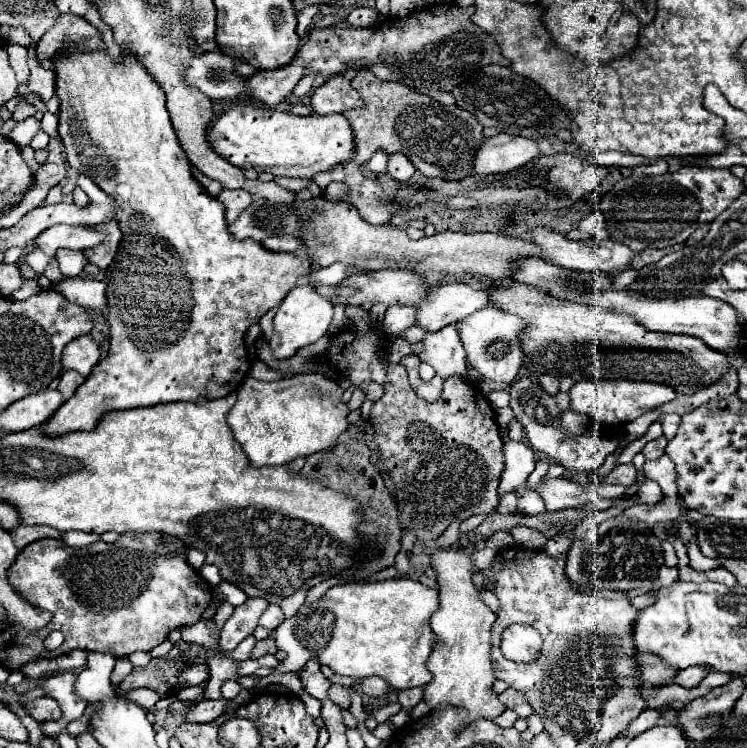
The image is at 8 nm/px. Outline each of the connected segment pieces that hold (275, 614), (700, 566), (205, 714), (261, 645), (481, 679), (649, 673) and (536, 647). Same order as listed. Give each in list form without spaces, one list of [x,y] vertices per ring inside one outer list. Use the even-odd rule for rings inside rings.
[[[269,604],[267,610],[261,614],[259,624],[261,624],[263,628],[267,628],[269,632],[273,632],[283,620],[285,620],[285,618],[283,618],[283,610],[281,610],[279,606],[275,606],[275,604]]]
[[[691,542],[687,545],[689,552],[689,565],[697,571],[708,571],[721,567],[717,560],[710,559],[702,554],[696,542]]]
[[[219,698],[219,700],[201,700],[197,702],[189,712],[187,712],[187,720],[189,722],[213,722],[215,718],[219,718],[221,714],[227,712],[229,708],[229,700]]]
[[[269,636],[269,638],[259,640],[259,642],[255,644],[251,658],[259,658],[259,656],[263,656],[263,654],[275,654],[275,652],[277,652],[277,646],[273,644],[273,638]]]
[[[467,544],[431,554],[441,604],[431,618],[431,630],[437,638],[437,644],[427,660],[433,680],[425,686],[425,702],[431,708],[445,708],[447,704],[453,704],[469,710],[473,718],[495,718],[505,710],[505,704],[501,704],[499,696],[493,692],[495,672],[491,662],[491,624],[495,622],[495,614],[479,598],[481,590],[473,584],[473,552],[475,548]]]
[[[637,648],[637,664],[639,664],[639,680],[649,686],[661,686],[661,684],[673,684],[675,676],[679,672],[673,672],[661,656],[653,656],[651,652],[641,652]]]
[[[513,624],[503,632],[501,650],[513,662],[533,662],[541,654],[541,634],[533,626]]]

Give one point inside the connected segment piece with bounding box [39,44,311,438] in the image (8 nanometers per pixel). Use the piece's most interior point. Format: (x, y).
(182, 293)

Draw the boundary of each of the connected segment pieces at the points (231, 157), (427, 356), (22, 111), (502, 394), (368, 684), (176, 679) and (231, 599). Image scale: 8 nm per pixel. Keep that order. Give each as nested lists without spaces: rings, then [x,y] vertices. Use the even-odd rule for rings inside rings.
[[[243,102],[213,118],[207,128],[207,142],[229,164],[291,178],[311,178],[315,172],[329,170],[353,156],[353,132],[341,114],[295,116]]]
[[[447,324],[435,334],[425,336],[425,350],[419,354],[421,362],[429,362],[437,376],[443,380],[447,376],[463,376],[467,378],[467,362],[465,350],[457,336],[457,324]]]
[[[16,94],[15,100],[16,100],[16,107],[14,111],[14,116],[20,115],[20,117],[13,117],[13,118],[17,120],[18,122],[33,116],[37,112],[37,110],[33,106],[28,105],[25,99],[20,98],[18,94]]]
[[[495,390],[487,398],[489,398],[493,408],[505,408],[505,406],[509,406],[509,392],[507,390]]]
[[[373,676],[373,678],[365,678],[365,680],[363,680],[361,690],[363,690],[367,696],[371,696],[371,698],[385,698],[391,688],[389,688],[389,684],[387,684],[385,680]]]
[[[177,656],[175,660],[153,658],[145,668],[133,668],[133,672],[121,682],[121,692],[133,688],[151,688],[161,698],[175,696],[181,688],[181,676],[189,664],[187,656]]]
[[[221,582],[221,584],[219,584],[219,588],[221,588],[221,592],[223,592],[225,600],[227,600],[229,604],[233,604],[233,606],[239,606],[239,604],[243,604],[243,602],[247,600],[247,596],[245,596],[237,586],[233,586],[233,584]]]

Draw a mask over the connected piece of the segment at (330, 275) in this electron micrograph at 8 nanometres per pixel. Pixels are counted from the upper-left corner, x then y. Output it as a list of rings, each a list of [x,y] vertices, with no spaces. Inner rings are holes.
[[[335,262],[327,268],[319,268],[313,270],[309,274],[309,282],[321,282],[321,284],[339,284],[341,280],[345,280],[349,276],[349,264],[341,264]]]

